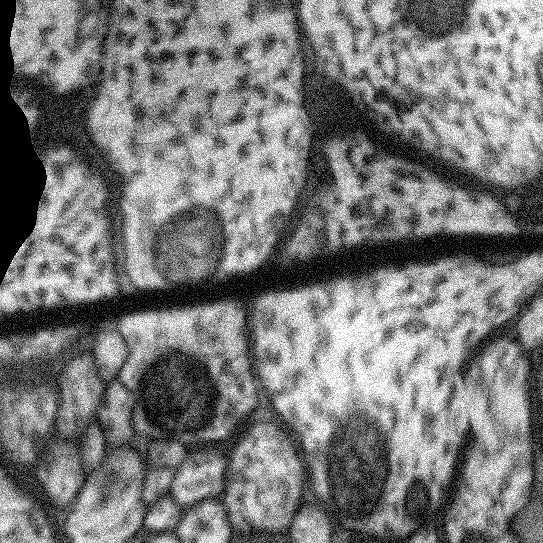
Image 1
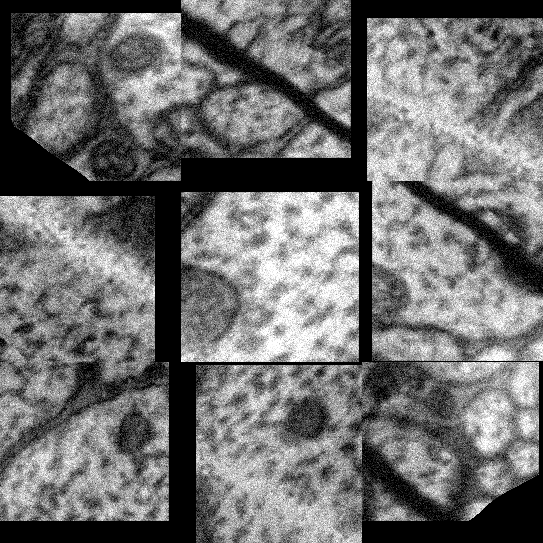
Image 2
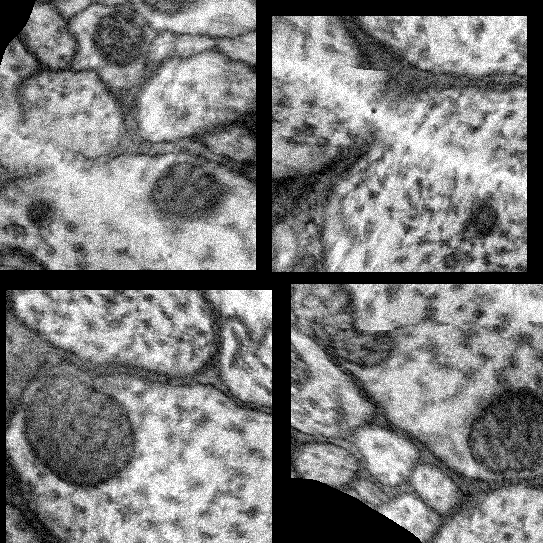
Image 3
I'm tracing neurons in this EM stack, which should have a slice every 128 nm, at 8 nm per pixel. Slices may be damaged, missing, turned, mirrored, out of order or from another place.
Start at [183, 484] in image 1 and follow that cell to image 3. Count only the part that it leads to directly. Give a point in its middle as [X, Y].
[109, 40]

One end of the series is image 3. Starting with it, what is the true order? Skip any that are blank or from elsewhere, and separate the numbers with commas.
3, 2, 1

